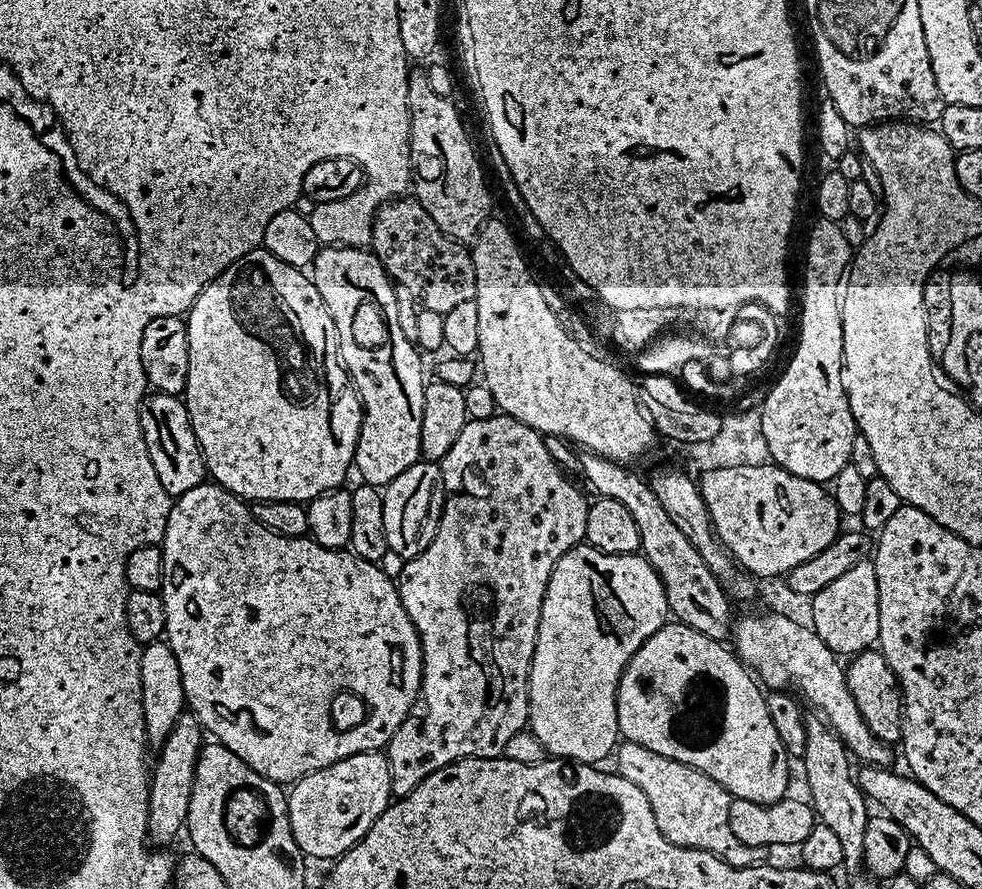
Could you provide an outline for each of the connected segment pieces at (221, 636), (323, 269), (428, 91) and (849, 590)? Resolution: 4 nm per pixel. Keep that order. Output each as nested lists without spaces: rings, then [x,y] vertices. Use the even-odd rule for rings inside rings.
[[[205,482],[194,486],[194,490],[186,490],[186,494],[173,499],[170,518],[166,522],[164,538],[159,545],[159,549],[162,554],[162,582],[160,583],[159,593],[162,602],[166,606],[166,626],[164,627],[163,639],[167,640],[170,650],[174,650],[174,658],[178,658],[178,670],[182,672],[182,690],[184,691],[184,703],[187,711],[196,716],[203,731],[209,737],[215,738],[222,746],[234,750],[234,754],[238,754],[238,758],[242,758],[242,762],[246,762],[246,766],[250,766],[255,772],[266,777],[267,780],[273,780],[275,784],[281,786],[291,786],[306,774],[310,774],[314,770],[322,770],[342,758],[350,758],[354,754],[362,754],[363,752],[379,752],[387,749],[390,738],[394,738],[398,726],[402,726],[402,722],[413,715],[412,707],[415,704],[417,707],[418,697],[420,695],[422,646],[420,645],[420,639],[416,633],[414,622],[410,622],[410,614],[406,614],[406,610],[402,606],[402,598],[400,597],[400,589],[397,581],[393,577],[386,575],[380,569],[379,563],[371,560],[363,560],[361,556],[355,555],[348,550],[327,548],[319,544],[317,540],[311,538],[305,538],[303,536],[279,536],[277,532],[271,532],[266,526],[262,526],[262,522],[254,519],[251,507],[245,501],[241,500],[234,493],[227,492],[225,488],[221,488],[215,482]]]
[[[321,247],[312,259],[310,275],[318,294],[322,294],[322,302],[326,302],[326,310],[330,310],[330,318],[334,318],[340,358],[362,405],[360,437],[356,439],[355,471],[360,471],[359,479],[363,483],[387,486],[391,480],[398,478],[398,474],[402,474],[402,470],[414,466],[421,459],[422,402],[426,383],[426,368],[420,365],[421,353],[415,343],[407,341],[401,333],[392,279],[367,247]]]
[[[420,66],[409,71],[406,102],[410,110],[408,145],[412,159],[414,198],[426,210],[426,214],[438,222],[438,230],[461,242],[475,241],[481,228],[493,215],[492,192],[484,181],[484,168],[464,129],[464,120],[449,97],[434,94],[428,73]]]
[[[871,559],[858,562],[858,566],[834,578],[834,582],[818,590],[818,594],[812,597],[812,600],[814,620],[811,629],[837,656],[851,658],[859,652],[869,651],[879,641],[878,574]]]

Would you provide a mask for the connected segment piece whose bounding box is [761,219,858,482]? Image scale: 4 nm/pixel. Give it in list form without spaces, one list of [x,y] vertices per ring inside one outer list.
[[[835,220],[815,221],[808,236],[808,253],[804,256],[804,293],[800,296],[800,337],[796,340],[796,353],[776,380],[776,385],[762,402],[762,431],[766,436],[770,460],[792,476],[831,482],[850,463],[850,446],[858,434],[856,419],[850,410],[848,395],[842,382],[844,347],[842,346],[842,281],[854,259],[854,250],[846,242],[839,223]]]

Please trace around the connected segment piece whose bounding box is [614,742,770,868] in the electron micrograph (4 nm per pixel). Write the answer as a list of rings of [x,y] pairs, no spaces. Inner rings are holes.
[[[631,742],[621,743],[617,747],[615,760],[614,768],[618,775],[634,782],[634,786],[646,794],[646,802],[650,802],[650,810],[654,810],[658,830],[662,830],[674,846],[706,850],[735,868],[753,868],[755,864],[765,863],[769,859],[768,848],[746,846],[746,842],[741,840],[741,833],[734,827],[730,816],[733,797],[721,784],[714,782],[714,778],[702,774],[702,770],[694,770],[694,766],[654,754],[654,750],[646,750],[646,746]]]

